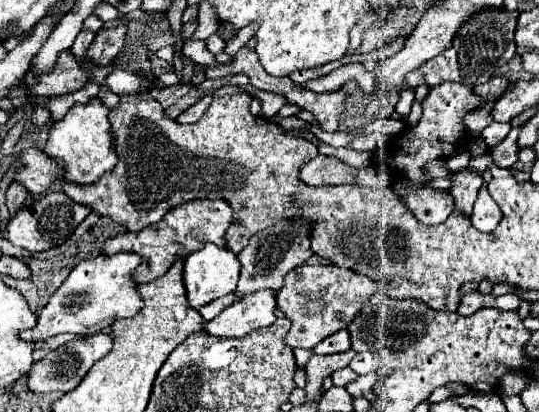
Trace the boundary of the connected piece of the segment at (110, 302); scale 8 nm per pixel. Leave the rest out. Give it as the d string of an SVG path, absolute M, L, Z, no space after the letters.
M117 253L117 255L99 255L95 259L79 263L63 285L53 293L49 303L39 311L37 325L19 333L23 341L41 341L59 333L75 335L93 335L99 333L107 323L115 319L135 317L143 307L135 283L131 279L141 257L135 253Z

